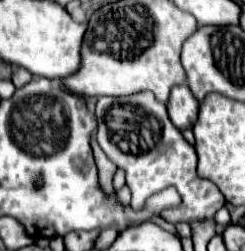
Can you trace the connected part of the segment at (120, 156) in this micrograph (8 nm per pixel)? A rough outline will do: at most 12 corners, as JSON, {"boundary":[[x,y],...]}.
{"boundary":[[153,94],[99,98],[97,142],[133,210],[173,186],[171,224],[225,206]]}

